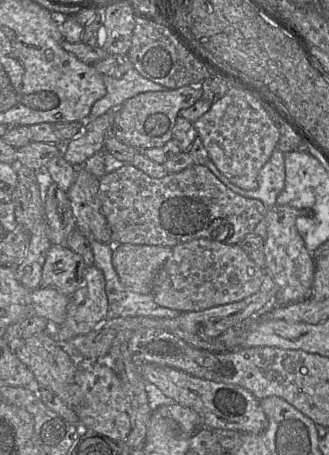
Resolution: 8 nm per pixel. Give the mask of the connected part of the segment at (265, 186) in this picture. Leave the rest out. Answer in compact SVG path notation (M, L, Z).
M276 148L258 175L258 187L255 190L244 190L234 185L221 173L211 160L204 164L225 186L233 192L247 198L258 199L269 209L276 205L276 199L285 184L284 153Z

